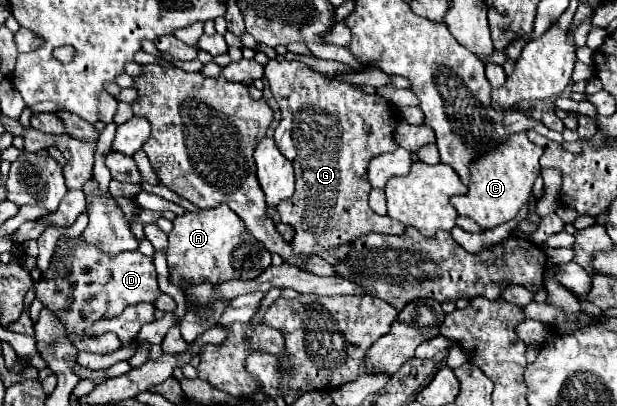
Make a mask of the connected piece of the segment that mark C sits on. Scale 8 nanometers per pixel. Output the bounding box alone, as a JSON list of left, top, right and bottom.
[451,133,543,229]

